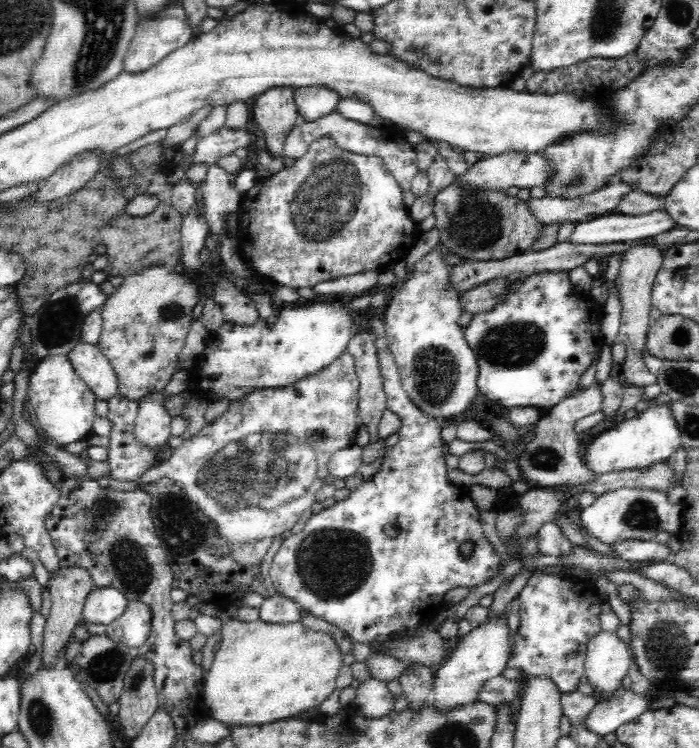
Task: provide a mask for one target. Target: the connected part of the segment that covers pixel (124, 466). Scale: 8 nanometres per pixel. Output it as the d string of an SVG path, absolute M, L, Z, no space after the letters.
M118 395L110 398L107 401L107 406L108 412L106 412L106 417L111 425L110 435L108 436L107 464L109 465L111 478L120 480L120 482L122 480L124 482L137 482L142 475L154 468L154 463L157 460L155 450L149 446L141 445L135 437L134 423L138 402Z

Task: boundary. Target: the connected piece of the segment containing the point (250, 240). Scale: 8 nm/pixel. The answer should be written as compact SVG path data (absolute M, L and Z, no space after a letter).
M330 137L318 138L308 147L308 152L302 158L296 159L290 168L282 166L266 180L256 182L252 188L241 194L242 202L240 202L236 212L238 218L240 218L240 230L236 237L241 244L244 262L260 279L293 289L310 288L318 282L338 280L342 276L350 276L350 274L358 274L358 272L368 272L370 270L379 272L396 260L405 258L406 254L420 240L419 227L416 226L416 220L411 217L411 214L408 214L408 207L402 202L402 192L399 183L396 182L380 157L350 153L342 150Z

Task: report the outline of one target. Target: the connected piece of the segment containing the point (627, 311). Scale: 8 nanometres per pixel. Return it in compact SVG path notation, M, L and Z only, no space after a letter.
M648 239L634 242L633 246L625 252L621 260L618 278L618 291L621 308L621 326L617 335L617 342L626 346L626 358L620 366L620 377L635 387L646 387L657 383L657 379L644 363L644 354L647 353L648 332L650 330L650 310L652 304L652 289L656 272L662 264L660 248Z

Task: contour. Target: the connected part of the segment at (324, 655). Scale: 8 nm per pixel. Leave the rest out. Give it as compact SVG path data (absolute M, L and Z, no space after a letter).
M190 596L190 598L186 598L185 602L192 608L198 609L199 613L204 615L208 615L210 617L214 617L218 619L222 623L221 628L221 644L220 648L215 651L215 659L213 665L208 670L207 674L204 675L204 700L205 705L209 708L209 714L214 720L218 720L218 722L223 722L225 725L242 725L242 726L254 726L254 725L263 725L268 724L274 721L284 720L287 718L298 717L299 714L310 710L310 708L314 708L315 706L320 706L332 692L334 692L336 688L336 678L338 678L338 672L340 672L340 668L342 668L343 653L340 651L340 647L338 643L330 636L328 633L324 633L322 631L315 631L308 627L305 627L298 622L290 622L286 624L270 624L267 622L262 622L259 618L256 621L244 622L238 621L238 619L232 619L228 616L224 610L221 610L221 607L210 605L200 601L198 598L194 598L194 596Z

